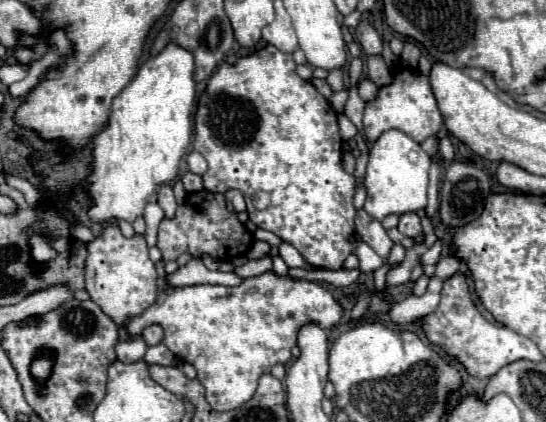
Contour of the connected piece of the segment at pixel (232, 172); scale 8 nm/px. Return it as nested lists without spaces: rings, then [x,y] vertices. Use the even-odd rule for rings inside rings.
[[[263,46],[261,50],[255,50],[247,56],[241,56],[235,64],[227,64],[223,62],[213,76],[209,78],[205,90],[199,96],[197,102],[197,112],[195,112],[195,140],[193,140],[193,148],[207,160],[209,168],[203,174],[203,184],[205,190],[209,192],[227,192],[231,188],[237,188],[243,192],[245,202],[247,202],[247,214],[249,220],[263,230],[269,230],[277,236],[281,236],[281,240],[293,244],[301,256],[305,258],[307,264],[321,268],[321,270],[341,270],[343,268],[343,260],[355,250],[355,246],[351,244],[351,236],[353,236],[353,214],[355,214],[355,206],[353,206],[353,194],[355,194],[355,176],[347,174],[341,166],[341,136],[339,136],[339,128],[337,128],[337,112],[331,108],[331,104],[317,92],[317,88],[309,82],[297,76],[295,72],[295,62],[291,54],[279,52],[273,46]]]

